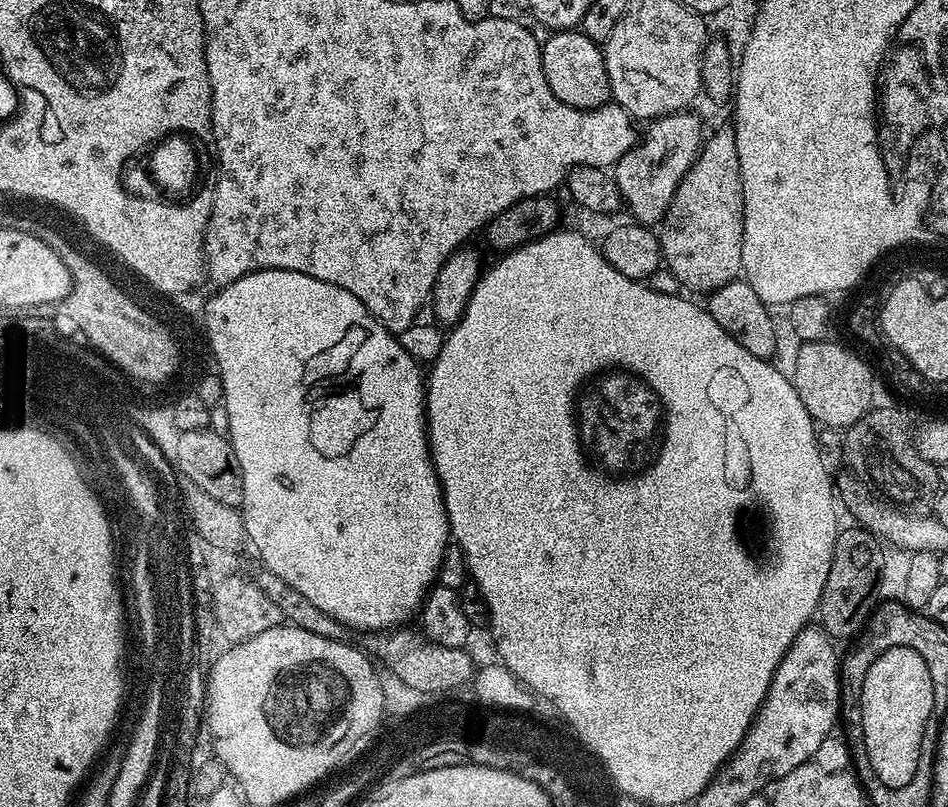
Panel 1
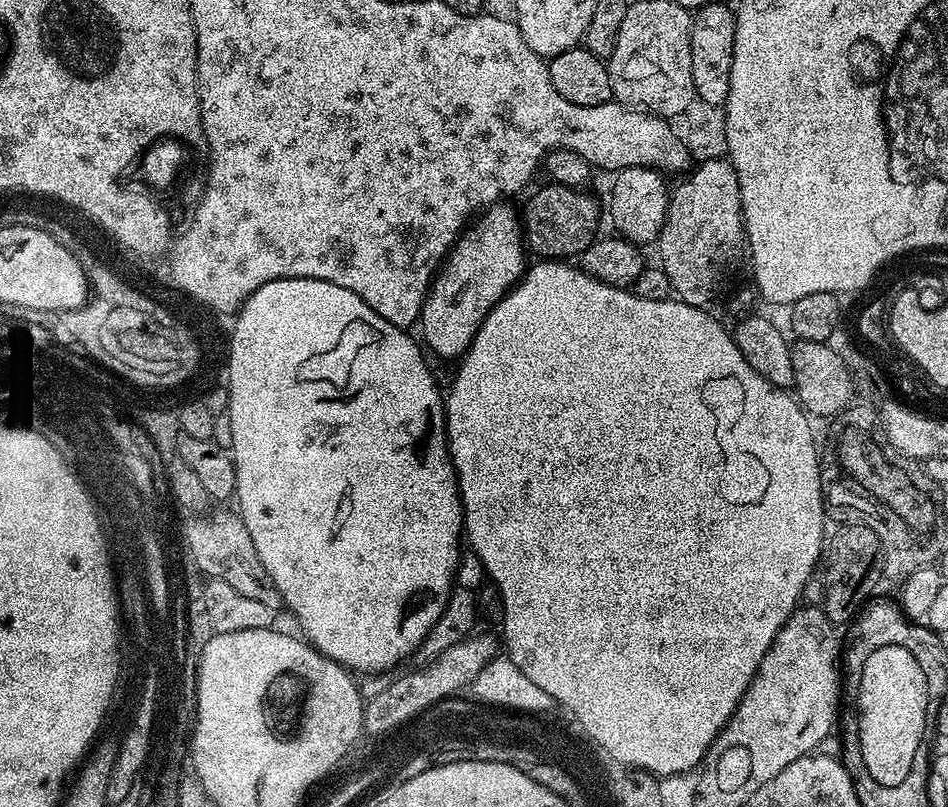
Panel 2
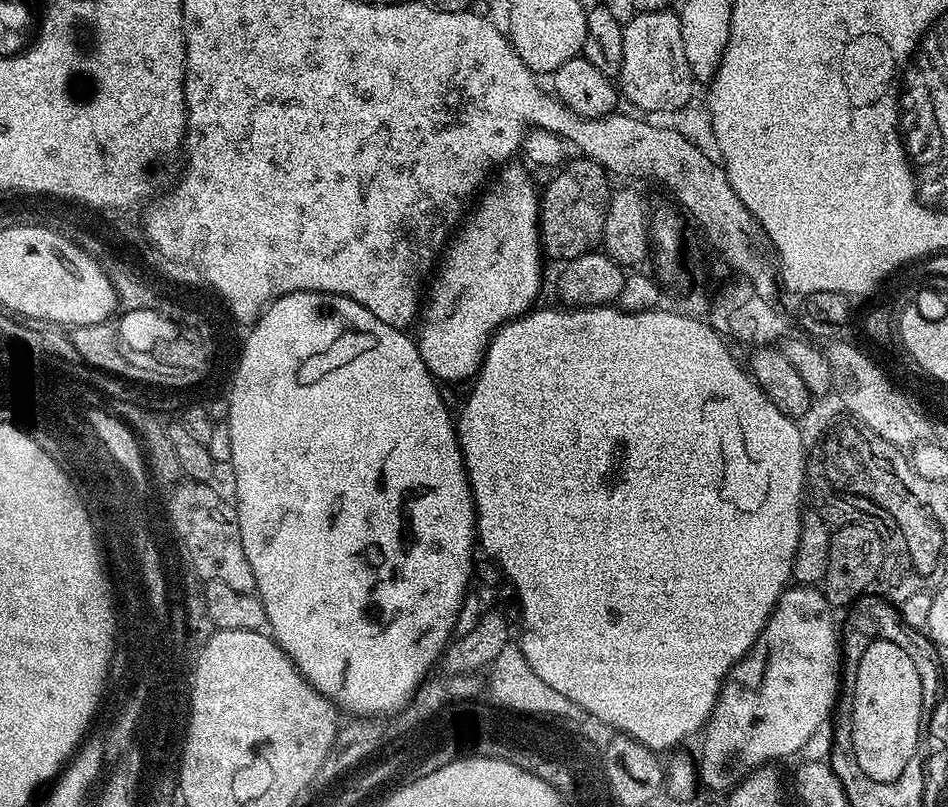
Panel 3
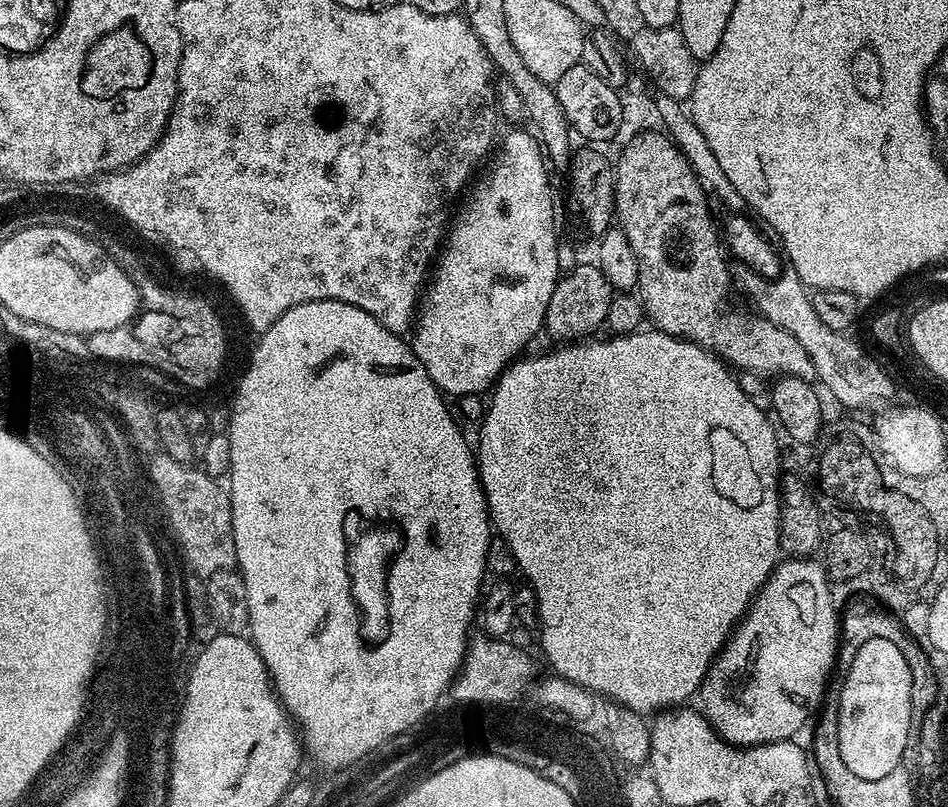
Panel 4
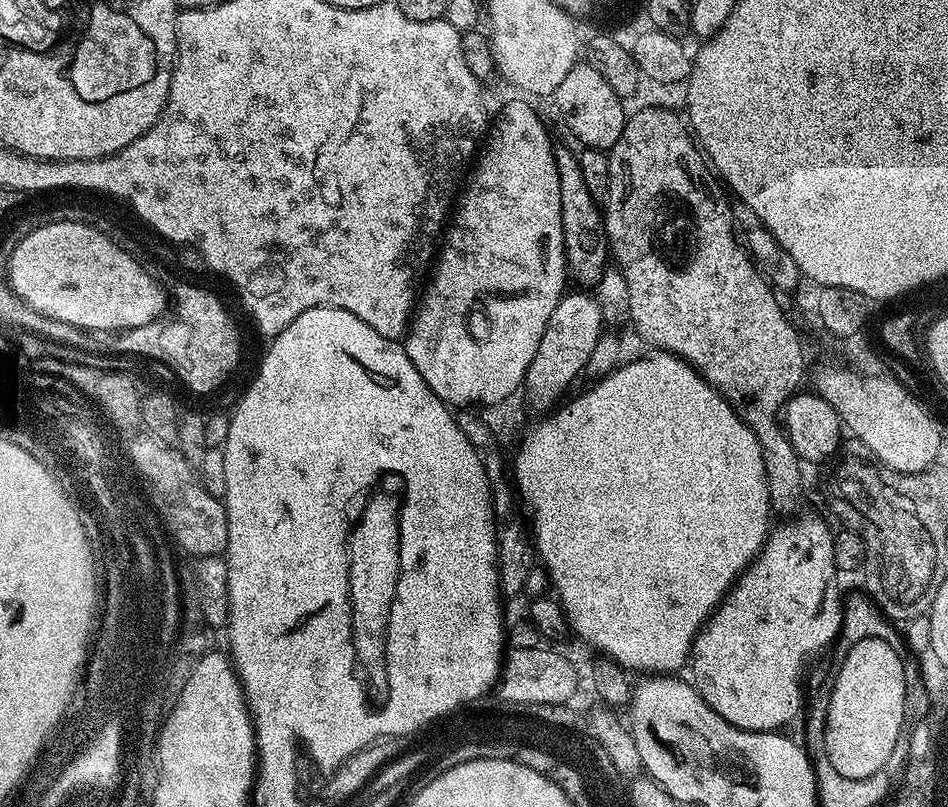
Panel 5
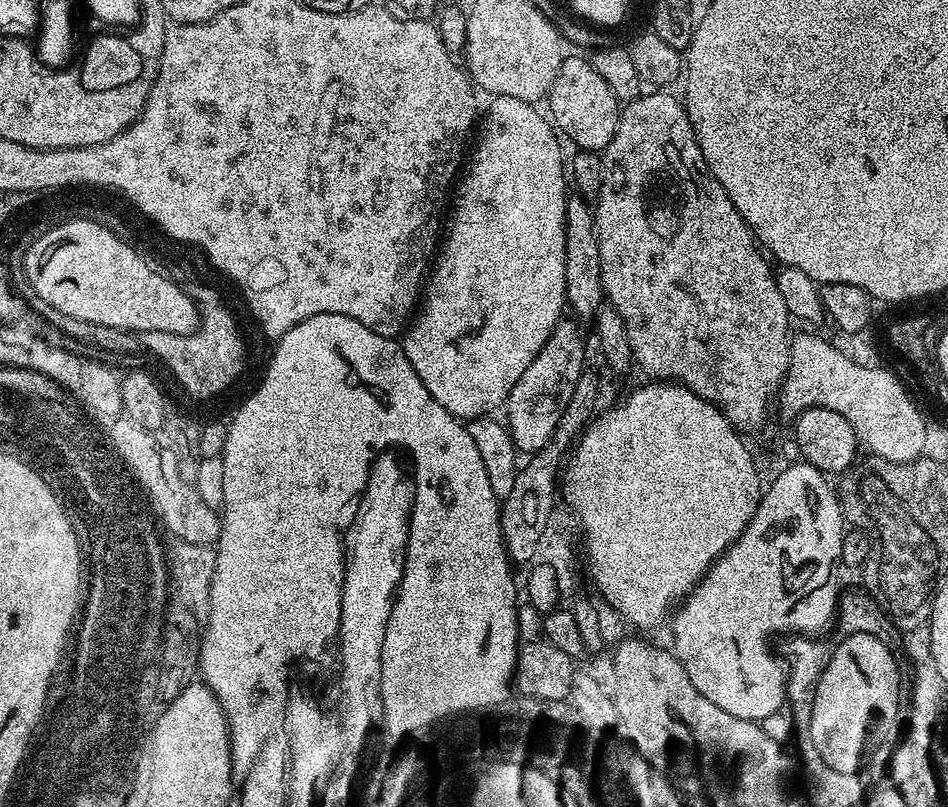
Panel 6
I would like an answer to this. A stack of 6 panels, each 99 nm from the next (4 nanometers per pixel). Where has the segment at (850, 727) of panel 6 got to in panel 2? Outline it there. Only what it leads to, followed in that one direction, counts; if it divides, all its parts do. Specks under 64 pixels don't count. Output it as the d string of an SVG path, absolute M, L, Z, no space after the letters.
M888 645L874 650L870 658L866 658L866 666L862 666L860 692L856 696L855 707L858 710L862 762L866 770L870 770L870 778L874 778L882 786L898 786L898 782L910 774L914 758L922 752L920 743L926 735L926 681L921 667L913 654L902 646Z

